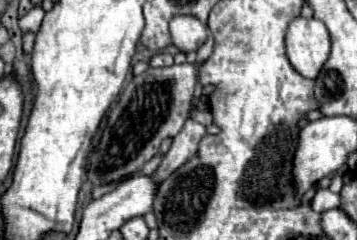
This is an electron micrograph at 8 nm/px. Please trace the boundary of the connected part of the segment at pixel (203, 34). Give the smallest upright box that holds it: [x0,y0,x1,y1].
[170,16,208,54]

